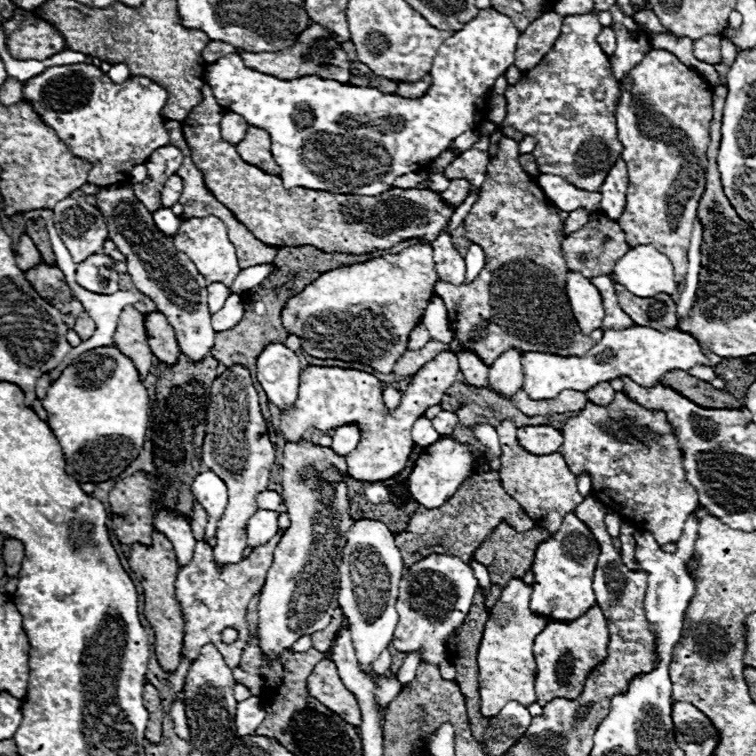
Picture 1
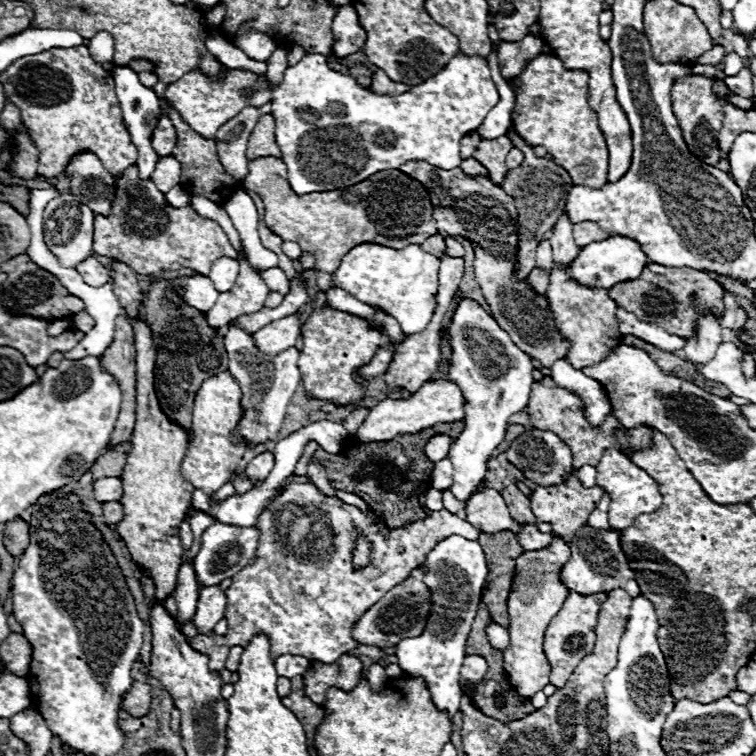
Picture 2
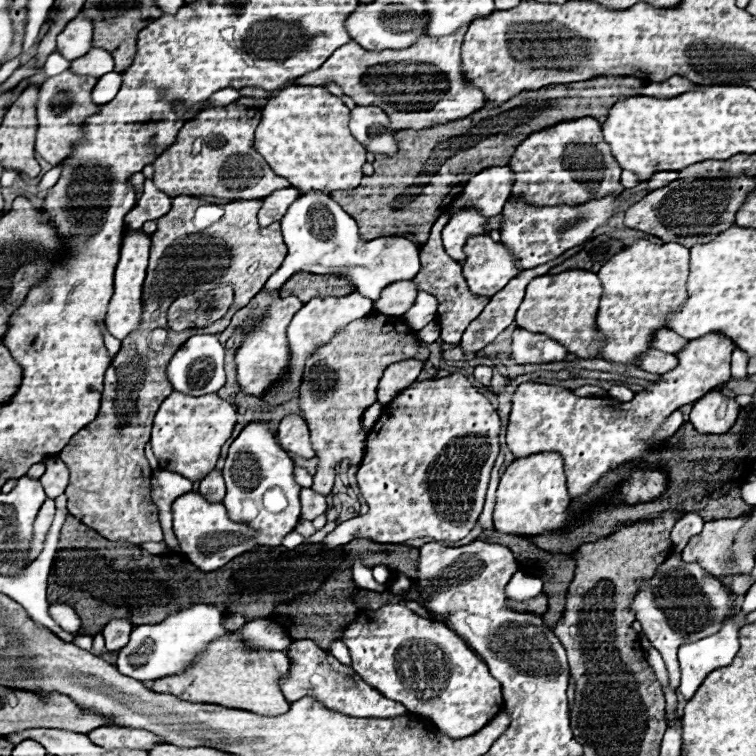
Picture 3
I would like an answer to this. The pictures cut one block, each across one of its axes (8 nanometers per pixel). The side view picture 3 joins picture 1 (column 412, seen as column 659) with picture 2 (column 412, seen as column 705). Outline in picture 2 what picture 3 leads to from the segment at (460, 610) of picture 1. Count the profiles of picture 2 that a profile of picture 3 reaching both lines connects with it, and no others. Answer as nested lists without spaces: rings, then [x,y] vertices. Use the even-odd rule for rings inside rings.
[[[426,566],[414,568],[414,572],[410,572],[410,576],[406,580],[402,580],[402,584],[396,584],[382,600],[378,600],[378,604],[374,604],[354,626],[354,630],[352,630],[354,638],[366,646],[390,648],[390,646],[396,646],[404,638],[420,636],[424,632],[426,620],[432,612],[432,608],[430,608],[432,592],[424,584],[426,572],[428,572]]]

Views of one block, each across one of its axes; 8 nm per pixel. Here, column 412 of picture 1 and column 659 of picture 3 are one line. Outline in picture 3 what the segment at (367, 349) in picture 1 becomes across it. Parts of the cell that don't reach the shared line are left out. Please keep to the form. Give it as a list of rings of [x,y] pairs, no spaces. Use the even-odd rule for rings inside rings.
[[[636,240],[612,256],[612,260],[600,268],[598,278],[604,292],[596,324],[606,336],[606,344],[598,358],[620,364],[636,364],[640,352],[650,348],[652,334],[666,328],[668,312],[682,308],[686,302],[688,248],[676,242],[658,246],[648,240]]]

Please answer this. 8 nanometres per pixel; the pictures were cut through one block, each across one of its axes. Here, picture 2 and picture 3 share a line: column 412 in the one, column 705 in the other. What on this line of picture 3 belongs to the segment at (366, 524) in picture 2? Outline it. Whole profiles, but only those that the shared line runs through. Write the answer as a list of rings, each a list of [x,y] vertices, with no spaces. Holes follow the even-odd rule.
[[[746,516],[740,518],[720,518],[720,520],[710,520],[704,524],[704,530],[696,534],[688,546],[682,550],[682,560],[684,562],[696,562],[710,574],[714,574],[718,580],[724,584],[730,582],[722,572],[722,564],[730,560],[728,548],[732,546],[732,536],[742,528],[746,522]]]

